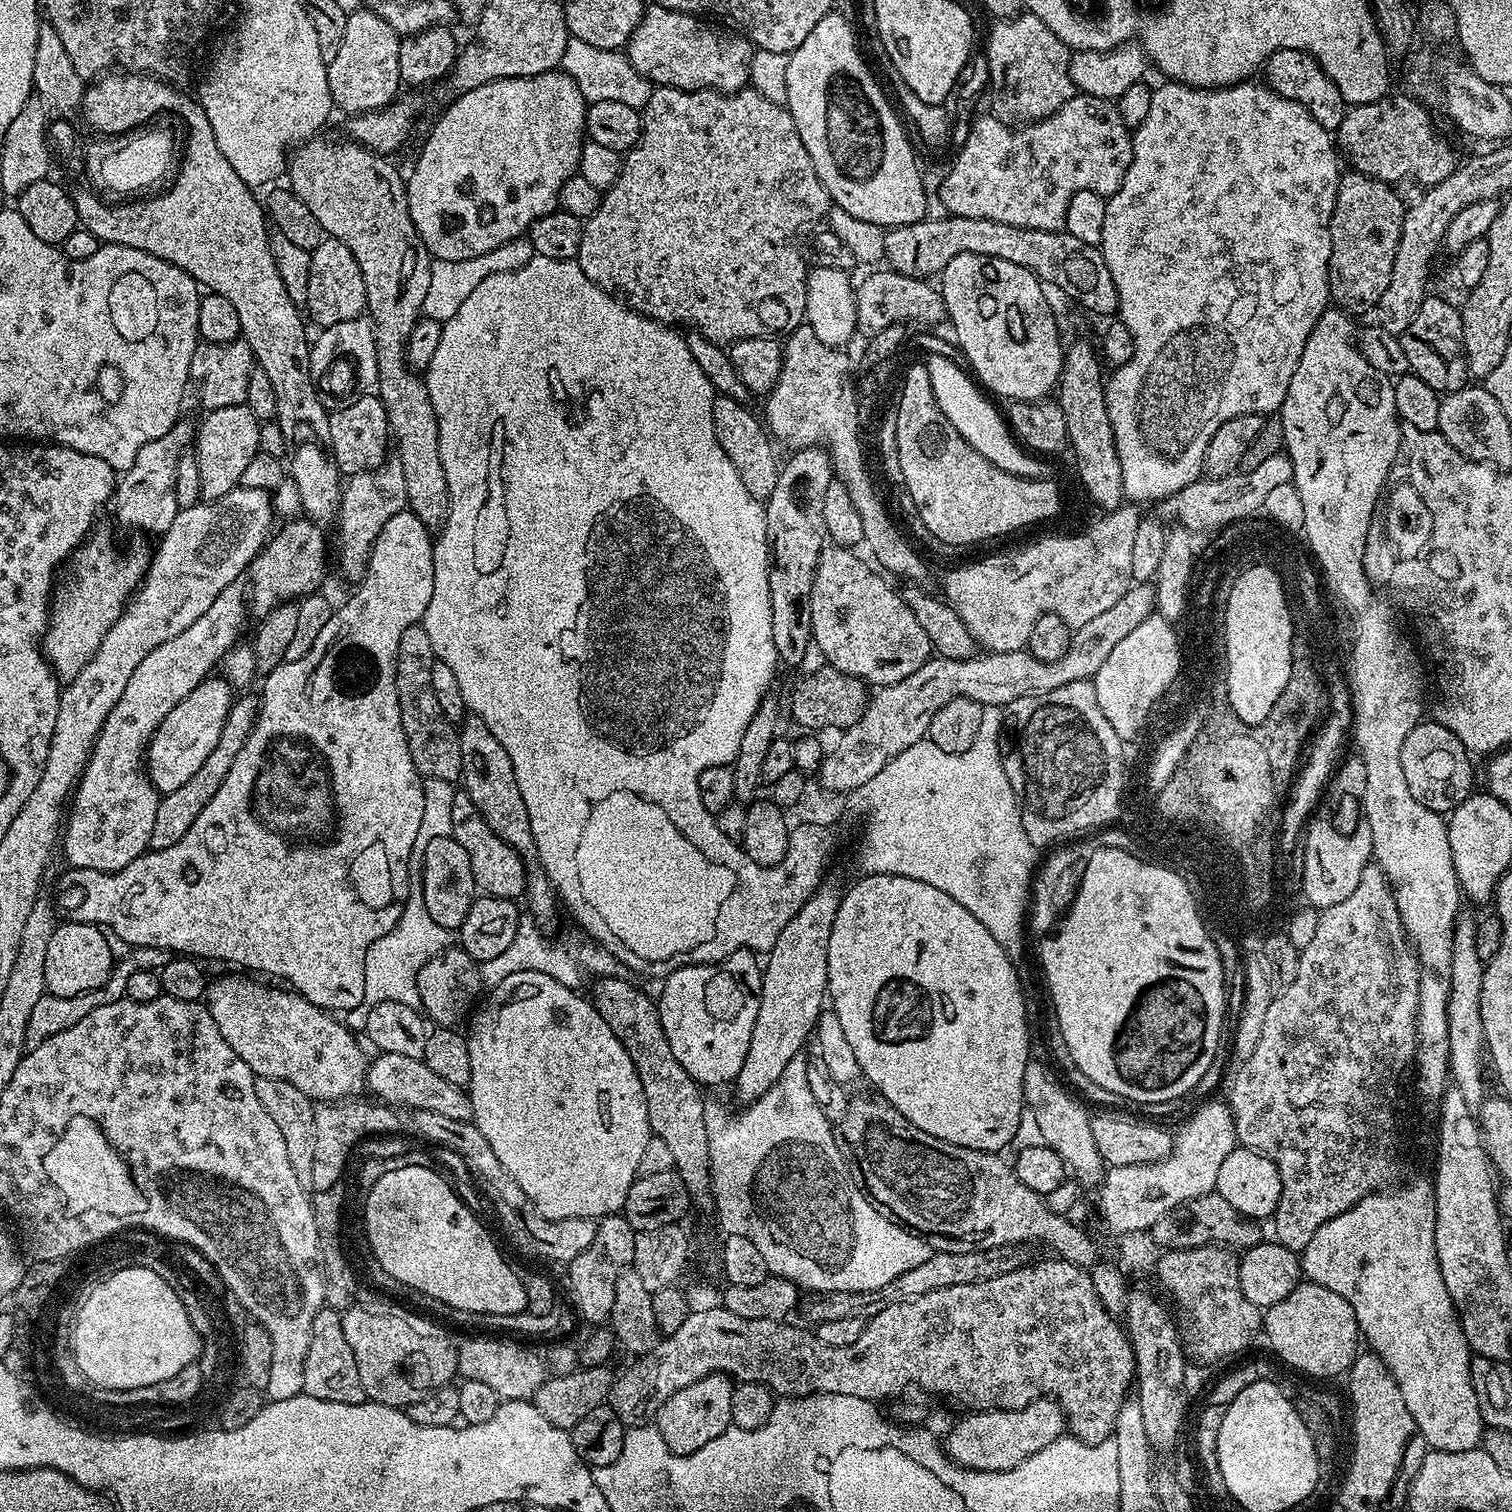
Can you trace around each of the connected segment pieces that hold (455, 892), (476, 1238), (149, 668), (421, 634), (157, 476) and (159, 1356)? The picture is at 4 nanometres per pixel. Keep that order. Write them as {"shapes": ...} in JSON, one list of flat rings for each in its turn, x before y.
{"shapes":[[[451,835,430,838,430,842,426,842,424,862,418,879,418,886,422,890,422,898,426,902,430,918,434,918,434,922,438,922,438,926,443,928,460,929,478,895,474,870,470,870,470,857,466,850,462,850,462,846,458,846,458,842]],[[405,1166,400,1170,390,1170,388,1174,378,1177,371,1181,368,1197,364,1200,364,1232,368,1235,368,1244,372,1247,371,1259,382,1266,382,1270,386,1270,386,1274,390,1274,394,1278,398,1278,398,1282,406,1282,406,1286,414,1286,414,1290,422,1290,422,1294,426,1294,430,1298,434,1298,438,1302,446,1302,447,1306,454,1306,458,1310,470,1310,471,1312,481,1312,482,1314,518,1314,527,1309,526,1290,520,1281,521,1273,515,1272,510,1265,504,1261,504,1256,500,1253,498,1245,492,1241,490,1233,484,1229,484,1224,479,1220,477,1213,473,1209,468,1208,461,1200,455,1187,451,1183,448,1184,435,1172,435,1167,423,1168,422,1166]],[[237,582,226,586,218,598,210,605,210,610,198,618,191,626,186,626,182,634,170,638,170,642,162,642,142,662,138,662,138,670,130,674,130,682,126,682,126,690,122,690,122,698,110,710,102,730,96,735,96,744,92,753,88,756,88,765,84,768,84,774,80,777,78,785,74,790,74,804,76,809,71,812,66,820,66,832,68,828,68,841,63,841,64,856,67,862,74,868,85,868,86,870,98,870,99,872,117,872,122,866,130,866,134,858,143,856,150,834,154,831,154,818,158,815,161,793,156,791,152,780,146,771,146,749,148,741,158,730,158,726,190,694,190,690,197,688,203,680,207,680,212,668,223,661,224,655,234,647,241,639,240,627,248,616,248,608,244,605,243,583]],[[423,623,406,626,402,642,398,642,396,659,396,689,406,746,410,746,410,758,414,758,414,766,421,777,456,782,460,780,462,770,460,734,457,725,450,723,446,714,442,714,442,706,438,706,438,698,434,698,434,686,430,686,430,670,434,670,436,661,434,646,430,646]],[[181,418,162,438,154,438,154,442,146,442,142,450,138,450,138,458,134,458,134,466,119,477,114,489,114,505,116,512,132,528,141,528,144,532,162,534,170,530,170,522,174,522,180,511,174,494,174,478,178,470,178,462,189,451,194,440,194,424,187,418]],[[149,1268,140,1272,119,1272,113,1280,108,1280,94,1300,89,1300,86,1306,80,1305,72,1329,72,1352,78,1370,89,1383,112,1394,174,1378,183,1367,197,1362,201,1345,202,1337,191,1325,178,1294]]]}

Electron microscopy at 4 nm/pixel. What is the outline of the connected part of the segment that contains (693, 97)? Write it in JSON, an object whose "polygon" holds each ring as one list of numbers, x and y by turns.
{"polygon":[[656,86,653,87,647,106,642,109,640,141,623,157,618,178,601,195,598,210,584,221,578,263,582,266,582,274,586,274,590,282,624,301,635,312,658,320,661,324,689,324,689,329,700,332,707,340,721,346,731,346,737,340,746,338,772,338,780,334,776,332,787,334,805,323,810,264,804,261,796,239,800,236,800,228,815,220,823,221,829,207,826,186,822,186,814,170,814,162,810,162,810,154,806,154,806,146,802,146,802,138,798,138,798,126,794,126,794,118,784,104,775,104,751,86,741,88,738,92,717,92,711,88,699,88,691,92]]}

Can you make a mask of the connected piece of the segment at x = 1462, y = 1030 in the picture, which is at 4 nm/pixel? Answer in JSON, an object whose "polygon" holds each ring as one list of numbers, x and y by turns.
{"polygon":[[1461,911,1456,918,1454,938,1452,939,1452,989,1448,995,1448,1072,1451,1085,1464,1098,1466,1106,1473,1112,1479,1109,1486,1092,1478,1070,1478,1055,1484,1052,1484,1031,1480,1017,1480,990,1485,961,1478,958,1478,950,1474,946,1477,917]]}

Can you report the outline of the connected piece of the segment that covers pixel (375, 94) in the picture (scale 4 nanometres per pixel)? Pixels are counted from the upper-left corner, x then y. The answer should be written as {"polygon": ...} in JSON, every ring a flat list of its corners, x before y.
{"polygon":[[361,7,358,12,349,12,346,22,346,34,342,34,342,46,338,46,338,54,327,61,328,81,332,103,347,114,361,112,378,112,386,105,397,99,399,88,402,88,400,71,398,70,398,50,400,49,401,35,390,26,371,7]]}

